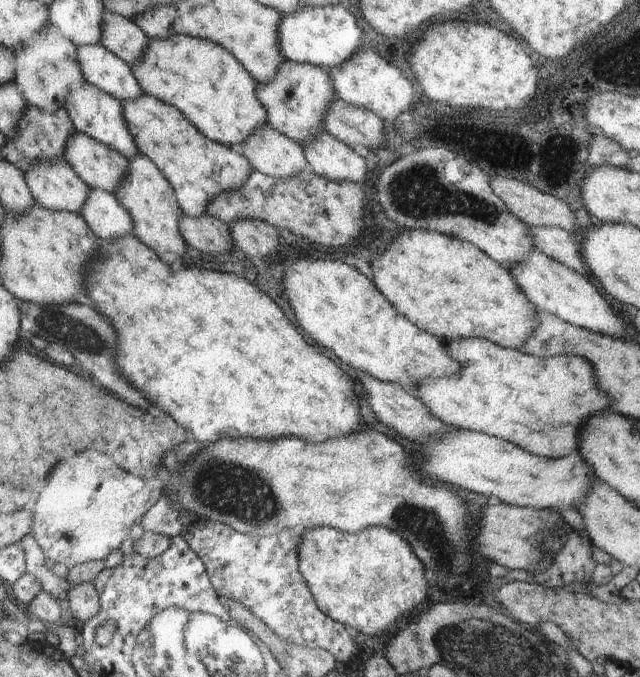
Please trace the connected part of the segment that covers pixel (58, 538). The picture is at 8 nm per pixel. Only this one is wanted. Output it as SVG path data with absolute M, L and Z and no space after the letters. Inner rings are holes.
M93 448L93 450L87 450L87 452L77 452L77 454L71 454L69 458L61 460L61 462L53 468L53 472L49 474L47 486L45 486L45 490L41 492L41 498L37 500L35 510L31 508L34 514L34 523L31 533L37 539L39 546L44 550L45 556L53 563L60 562L60 564L63 564L65 567L72 569L74 566L91 561L104 561L111 552L115 552L117 548L121 548L125 539L131 534L131 528L137 523L141 524L144 516L149 512L149 509L153 508L153 505L161 500L161 497L164 495L164 489L163 482L161 482L159 478L155 477L151 478L151 480L143 480L143 478L139 478L139 476L135 476L135 474L129 474L129 472L125 472L123 468L115 466L115 462L111 462L111 458L109 458L107 454L101 454L101 450L95 450L95 448Z

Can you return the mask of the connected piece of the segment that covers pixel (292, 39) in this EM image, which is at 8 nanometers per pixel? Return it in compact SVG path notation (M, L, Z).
M346 4L305 5L294 13L281 13L278 33L285 58L327 70L342 65L364 46L363 30L357 26L357 18L349 12Z

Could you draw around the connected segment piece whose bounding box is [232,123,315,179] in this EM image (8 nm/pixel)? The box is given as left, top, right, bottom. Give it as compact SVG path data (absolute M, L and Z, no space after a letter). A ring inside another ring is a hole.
M271 123L265 124L262 128L257 128L244 142L232 147L240 152L241 156L249 160L253 168L278 179L291 178L303 171L315 173L301 144L273 128Z

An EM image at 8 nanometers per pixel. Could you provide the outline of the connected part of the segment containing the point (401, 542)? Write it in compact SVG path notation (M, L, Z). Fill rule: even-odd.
M372 526L358 533L311 528L299 544L300 569L316 603L354 632L383 634L427 600L425 568L409 542L391 528Z

